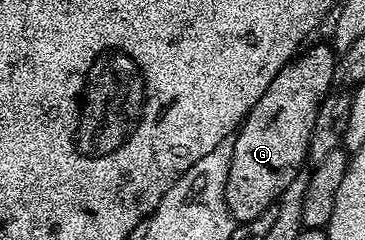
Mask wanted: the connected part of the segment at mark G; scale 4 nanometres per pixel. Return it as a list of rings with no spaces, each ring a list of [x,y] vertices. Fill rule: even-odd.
[[[309,47],[295,55],[280,73],[276,73],[276,77],[272,77],[272,85],[264,89],[264,97],[252,105],[246,120],[233,136],[234,152],[226,171],[226,200],[230,215],[238,223],[252,221],[252,217],[260,217],[264,209],[275,206],[284,189],[292,185],[307,162],[312,124],[316,122],[324,97],[334,87],[336,62],[336,51],[332,48]]]

